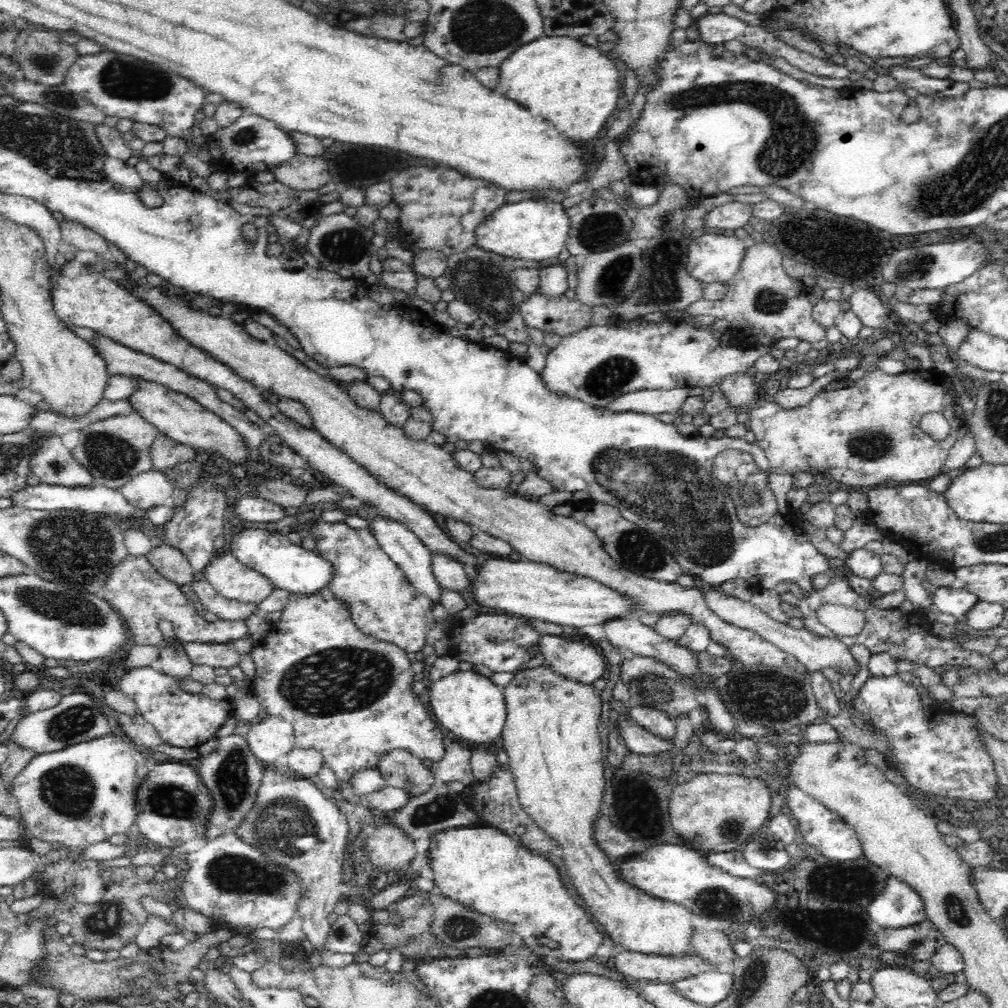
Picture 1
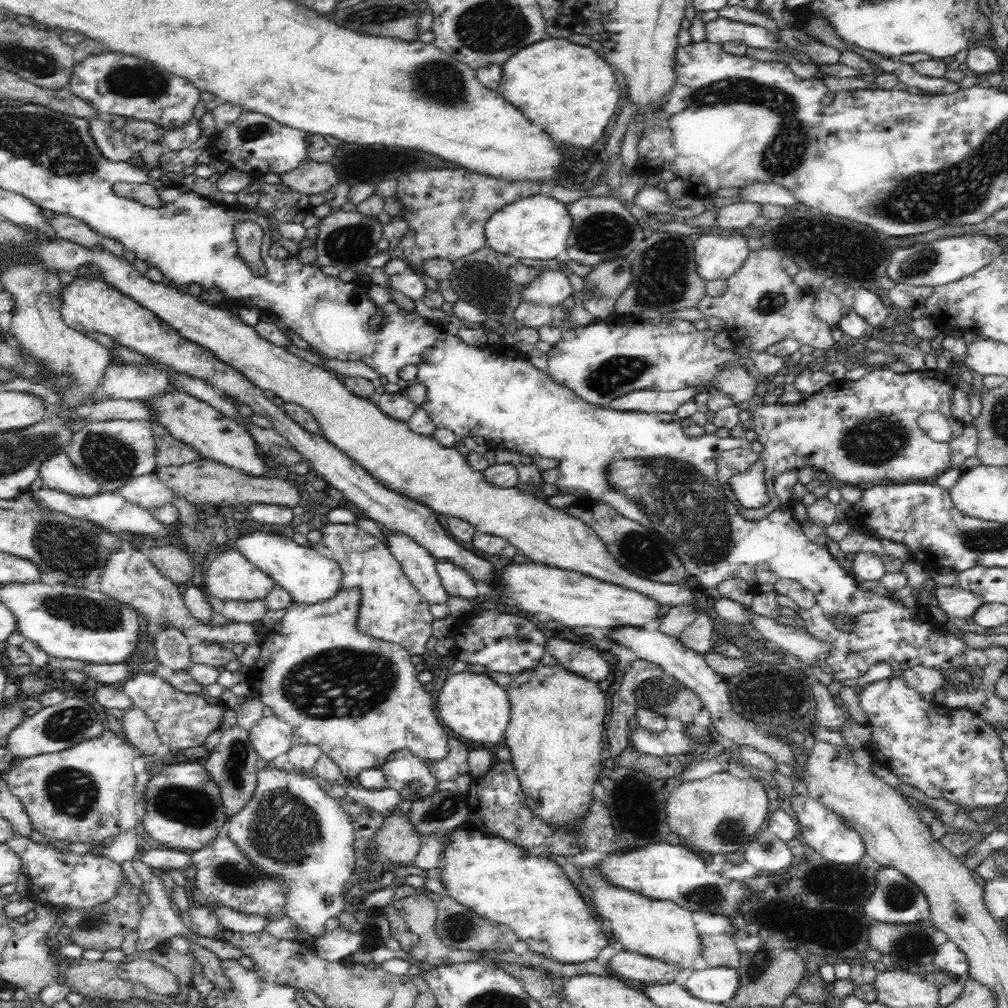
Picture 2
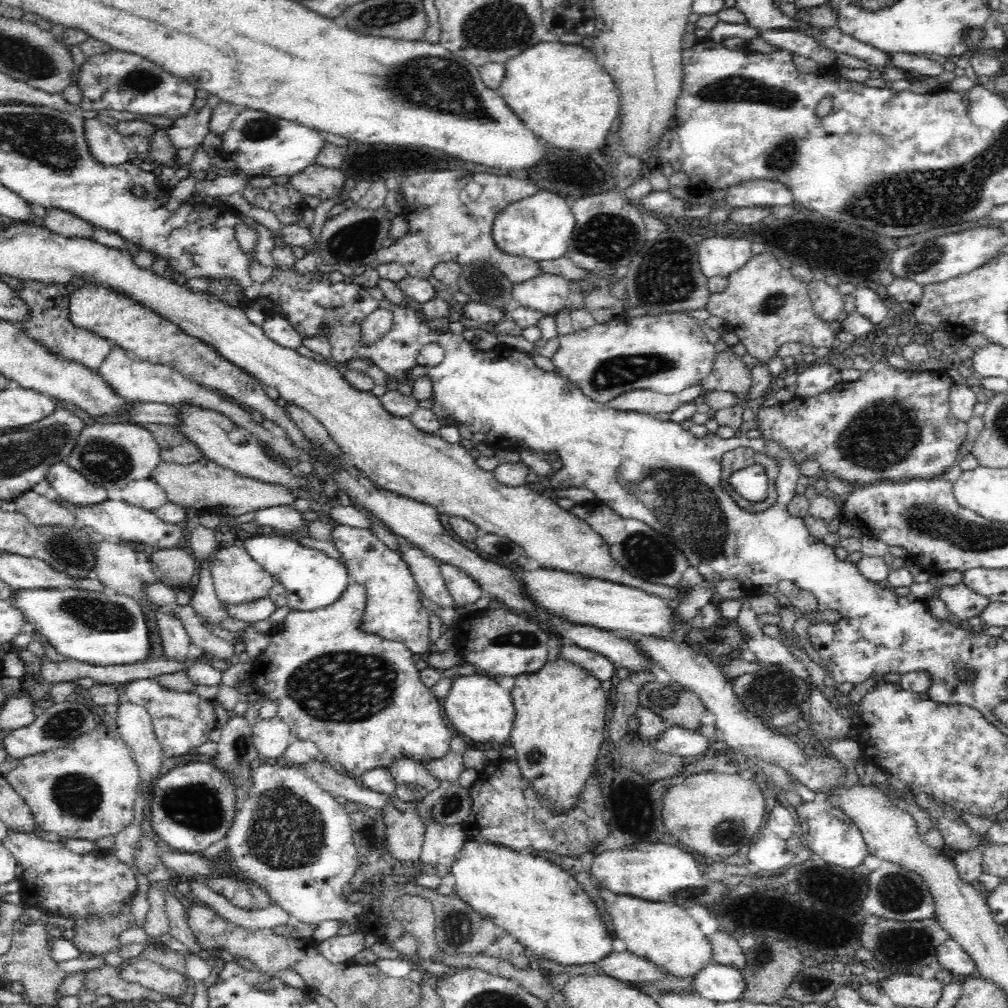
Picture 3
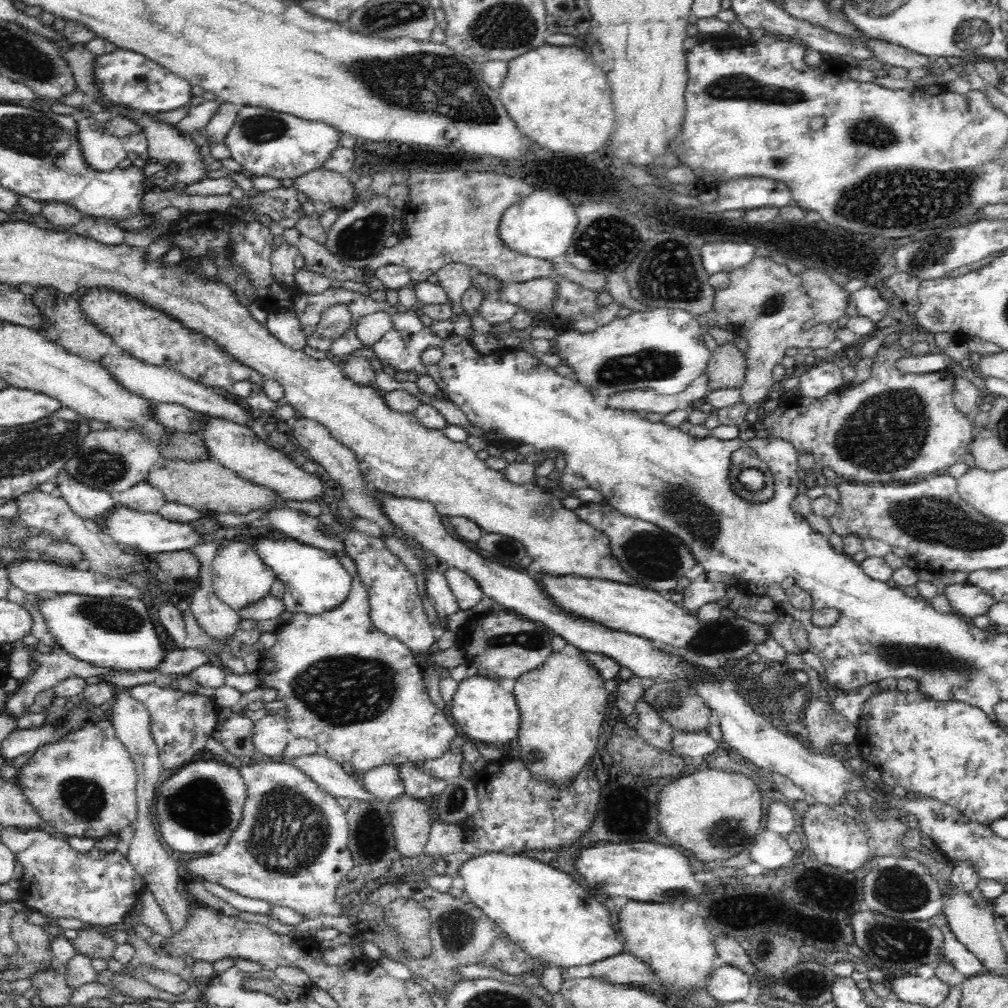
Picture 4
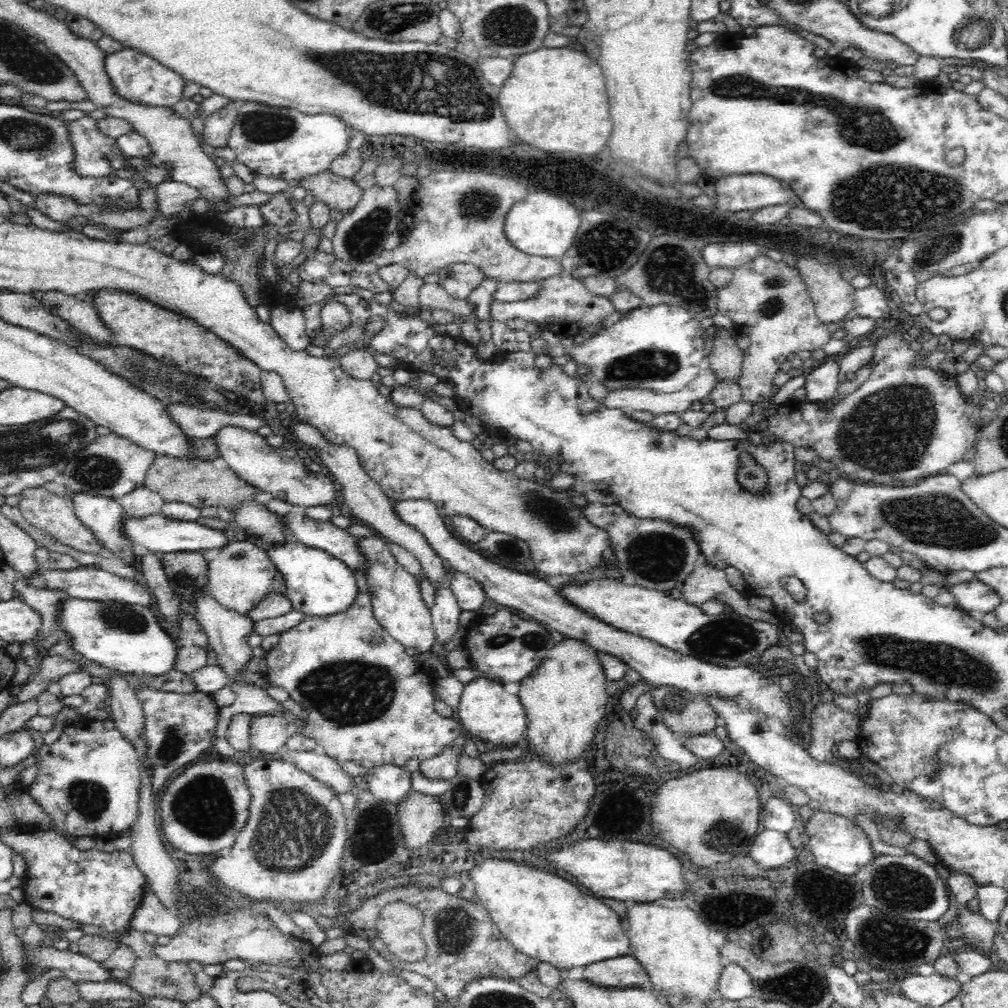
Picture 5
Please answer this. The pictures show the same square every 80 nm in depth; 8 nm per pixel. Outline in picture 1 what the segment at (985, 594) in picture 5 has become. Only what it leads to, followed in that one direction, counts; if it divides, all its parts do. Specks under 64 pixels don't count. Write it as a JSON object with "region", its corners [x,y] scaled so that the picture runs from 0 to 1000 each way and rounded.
{"region":[[[943,582],[931,583],[925,591],[925,604],[956,613],[957,609],[970,597],[971,594],[957,584]]]}

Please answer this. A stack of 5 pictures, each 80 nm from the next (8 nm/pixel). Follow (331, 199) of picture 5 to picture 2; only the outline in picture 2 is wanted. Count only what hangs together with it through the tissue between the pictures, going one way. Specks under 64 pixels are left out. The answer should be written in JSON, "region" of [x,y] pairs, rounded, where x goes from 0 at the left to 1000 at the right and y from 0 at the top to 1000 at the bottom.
{"region":[[[308,157],[288,171],[280,172],[278,177],[286,187],[307,193],[318,192],[337,181],[337,175],[326,161],[313,161]]]}

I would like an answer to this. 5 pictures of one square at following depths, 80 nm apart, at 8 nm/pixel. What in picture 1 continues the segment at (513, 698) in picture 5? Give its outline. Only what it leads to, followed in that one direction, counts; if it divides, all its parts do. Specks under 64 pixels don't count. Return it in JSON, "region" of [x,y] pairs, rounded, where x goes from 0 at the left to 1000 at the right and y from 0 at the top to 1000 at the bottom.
{"region":[[[470,665],[453,666],[429,677],[425,691],[433,714],[451,731],[477,739],[497,730],[503,702],[500,688],[486,673]]]}

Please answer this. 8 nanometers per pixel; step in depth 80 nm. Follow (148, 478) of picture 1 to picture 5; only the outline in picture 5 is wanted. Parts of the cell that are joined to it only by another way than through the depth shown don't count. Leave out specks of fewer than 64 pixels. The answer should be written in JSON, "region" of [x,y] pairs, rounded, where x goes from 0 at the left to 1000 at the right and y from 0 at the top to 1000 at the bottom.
{"region":[[[145,482],[131,486],[119,495],[118,500],[123,505],[125,512],[133,514],[145,514],[145,512],[161,511],[161,502],[164,497]]]}

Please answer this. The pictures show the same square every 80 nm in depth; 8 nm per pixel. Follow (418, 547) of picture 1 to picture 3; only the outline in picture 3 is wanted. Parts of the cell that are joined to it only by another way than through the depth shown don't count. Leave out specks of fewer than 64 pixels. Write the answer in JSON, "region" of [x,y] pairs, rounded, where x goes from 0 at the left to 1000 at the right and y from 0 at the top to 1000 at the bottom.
{"region":[[[396,535],[396,538],[396,551],[406,562],[415,580],[415,586],[421,593],[427,594],[438,603],[450,603],[451,596],[442,584],[441,575],[436,566],[437,558],[427,551],[422,551],[420,546],[411,540],[399,535]]]}

